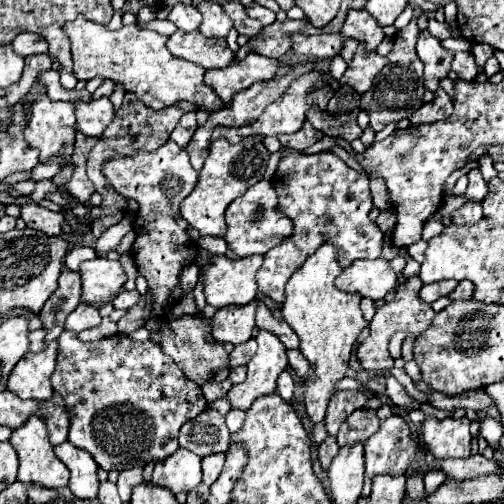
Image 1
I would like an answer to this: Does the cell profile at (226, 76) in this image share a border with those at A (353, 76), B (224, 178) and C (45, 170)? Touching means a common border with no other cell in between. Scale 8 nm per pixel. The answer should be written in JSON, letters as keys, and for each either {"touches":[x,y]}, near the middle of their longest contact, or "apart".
{"A":"apart","B":"apart","C":"apart"}

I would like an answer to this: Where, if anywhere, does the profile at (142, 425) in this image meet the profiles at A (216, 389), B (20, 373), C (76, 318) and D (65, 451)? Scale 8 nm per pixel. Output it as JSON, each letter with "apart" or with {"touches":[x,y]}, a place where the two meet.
{"A":{"touches":[202,393]},"B":{"touches":[54,367]},"C":{"touches":[70,330]},"D":{"touches":[85,451]}}

